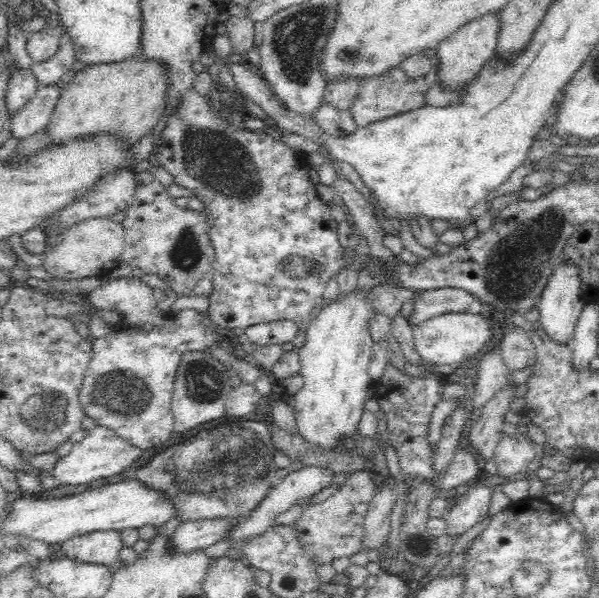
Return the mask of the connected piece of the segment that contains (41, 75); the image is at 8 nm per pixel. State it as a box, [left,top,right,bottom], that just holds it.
[31,33,76,85]

